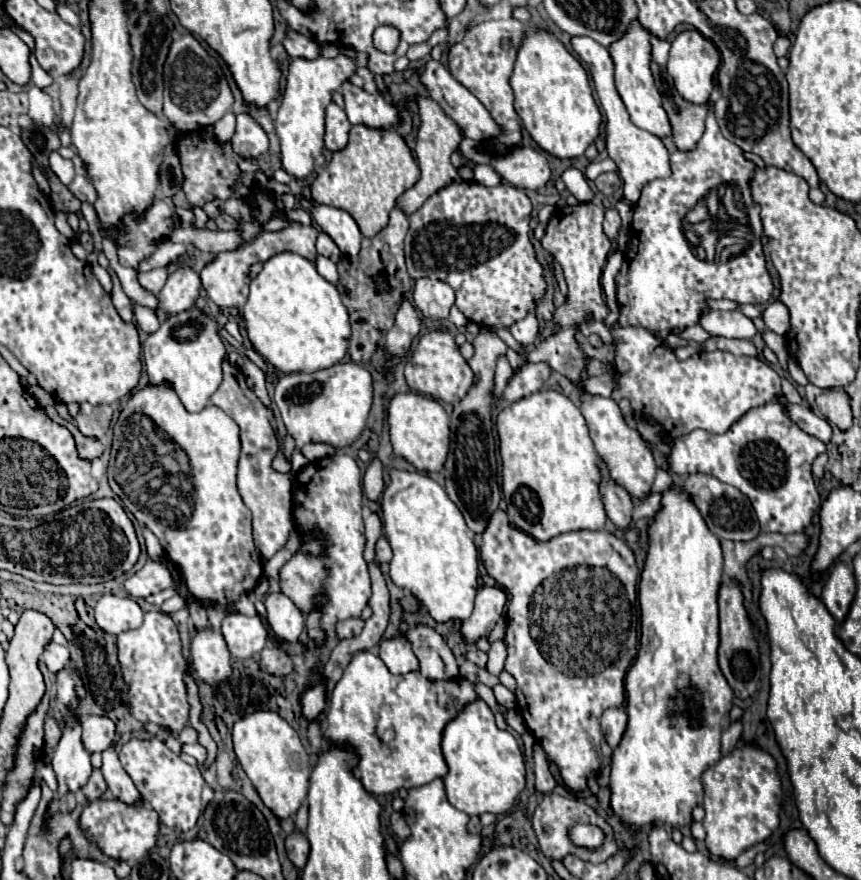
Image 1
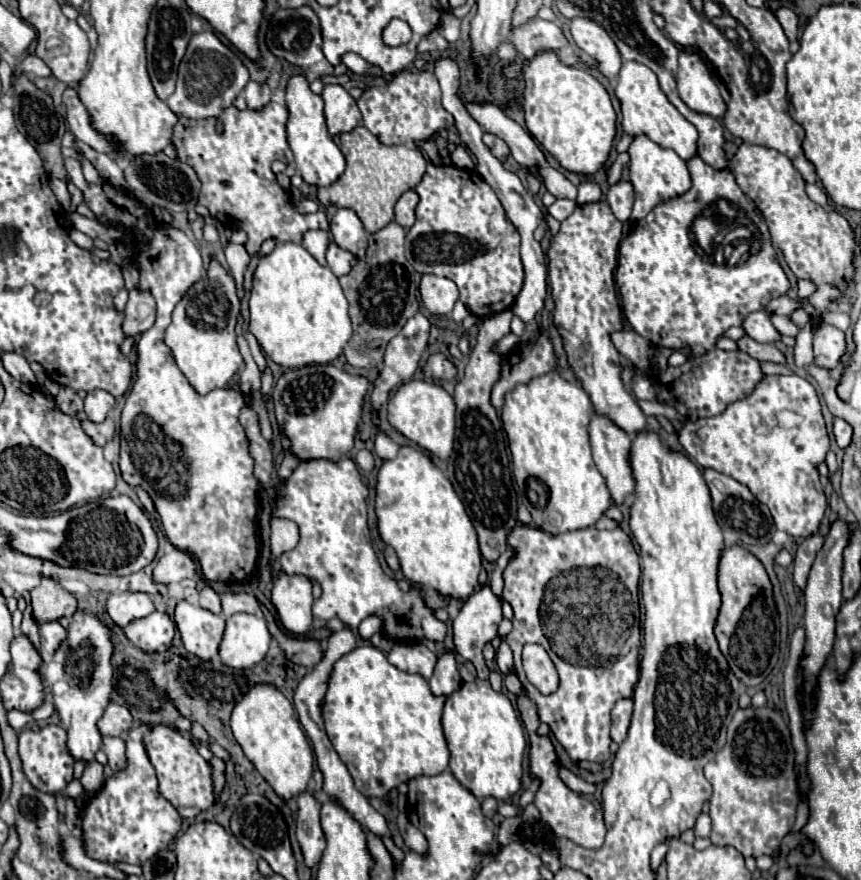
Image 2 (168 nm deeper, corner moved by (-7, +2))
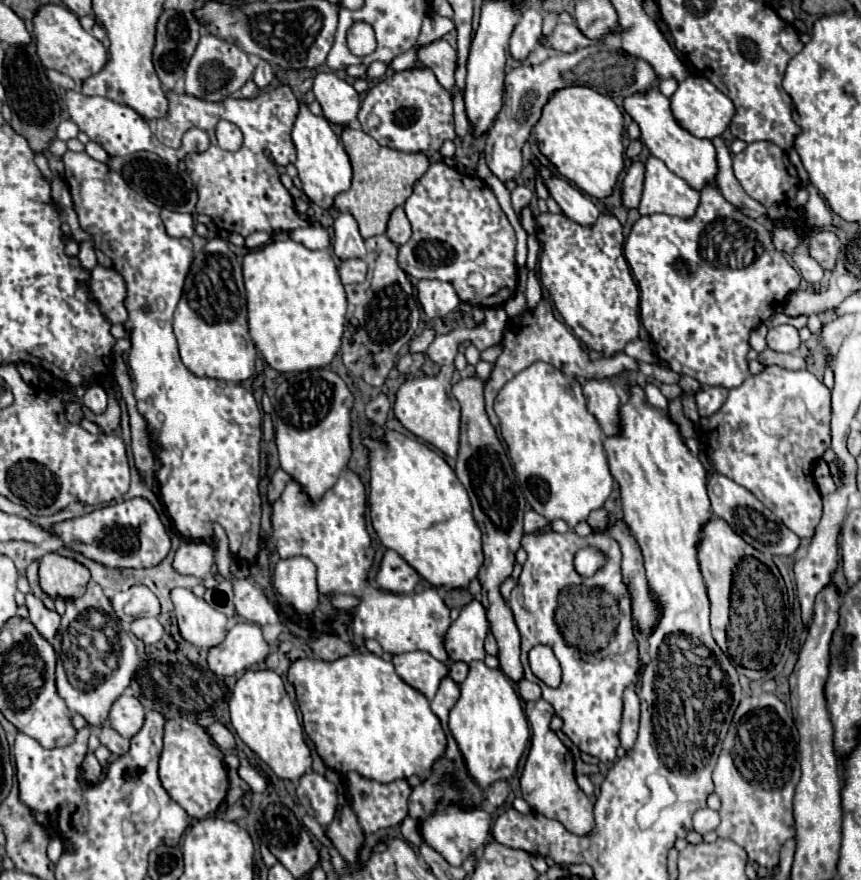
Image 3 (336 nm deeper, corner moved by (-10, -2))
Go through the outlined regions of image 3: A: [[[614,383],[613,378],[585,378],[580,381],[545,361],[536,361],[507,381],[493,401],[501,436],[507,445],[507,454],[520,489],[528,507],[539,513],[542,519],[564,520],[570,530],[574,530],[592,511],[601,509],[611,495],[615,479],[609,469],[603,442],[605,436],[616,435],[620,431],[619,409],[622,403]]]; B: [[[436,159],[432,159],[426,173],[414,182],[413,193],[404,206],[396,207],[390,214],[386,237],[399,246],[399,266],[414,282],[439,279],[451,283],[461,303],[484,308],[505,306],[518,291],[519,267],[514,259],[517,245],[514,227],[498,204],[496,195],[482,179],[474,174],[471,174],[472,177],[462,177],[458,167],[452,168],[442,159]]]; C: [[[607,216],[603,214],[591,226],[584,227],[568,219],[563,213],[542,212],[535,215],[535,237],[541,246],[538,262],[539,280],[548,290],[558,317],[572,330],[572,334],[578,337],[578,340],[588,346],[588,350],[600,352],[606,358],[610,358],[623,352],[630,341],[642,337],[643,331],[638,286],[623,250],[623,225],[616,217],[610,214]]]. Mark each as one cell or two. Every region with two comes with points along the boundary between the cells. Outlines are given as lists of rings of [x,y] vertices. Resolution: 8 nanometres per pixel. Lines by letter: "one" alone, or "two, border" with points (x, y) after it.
A: two, border (582, 381), (582, 392), (586, 399), (586, 407), (599, 424), (604, 436)
B: two, border (403, 206), (403, 211), (411, 227), (411, 234), (407, 241), (399, 246)
C: one

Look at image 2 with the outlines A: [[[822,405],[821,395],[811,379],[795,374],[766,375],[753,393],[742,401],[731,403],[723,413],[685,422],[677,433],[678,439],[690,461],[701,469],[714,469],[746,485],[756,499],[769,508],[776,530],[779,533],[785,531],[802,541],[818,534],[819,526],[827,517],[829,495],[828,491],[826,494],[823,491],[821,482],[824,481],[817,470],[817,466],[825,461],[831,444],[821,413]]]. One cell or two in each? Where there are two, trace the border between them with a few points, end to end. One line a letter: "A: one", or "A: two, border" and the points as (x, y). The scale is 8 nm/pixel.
A: one

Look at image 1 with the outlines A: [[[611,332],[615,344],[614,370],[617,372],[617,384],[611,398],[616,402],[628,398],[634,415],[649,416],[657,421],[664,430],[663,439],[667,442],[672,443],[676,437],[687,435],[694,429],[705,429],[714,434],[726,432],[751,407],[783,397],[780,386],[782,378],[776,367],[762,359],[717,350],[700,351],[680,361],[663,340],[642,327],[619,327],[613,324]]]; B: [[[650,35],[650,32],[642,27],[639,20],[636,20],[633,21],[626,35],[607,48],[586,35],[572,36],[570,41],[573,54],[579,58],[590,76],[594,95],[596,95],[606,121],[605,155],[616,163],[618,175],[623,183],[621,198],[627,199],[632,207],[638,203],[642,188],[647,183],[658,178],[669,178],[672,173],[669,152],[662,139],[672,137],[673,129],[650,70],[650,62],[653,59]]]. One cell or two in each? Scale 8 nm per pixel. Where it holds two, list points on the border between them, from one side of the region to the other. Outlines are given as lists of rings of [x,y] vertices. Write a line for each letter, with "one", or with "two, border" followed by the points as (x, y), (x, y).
A: one
B: two, border (607, 48), (614, 67), (615, 88), (629, 118), (637, 126), (655, 134), (661, 140)

